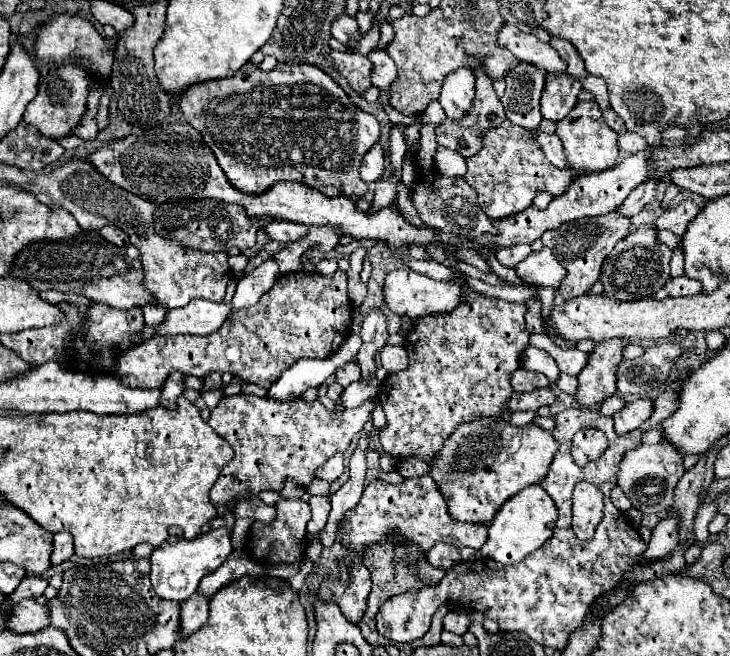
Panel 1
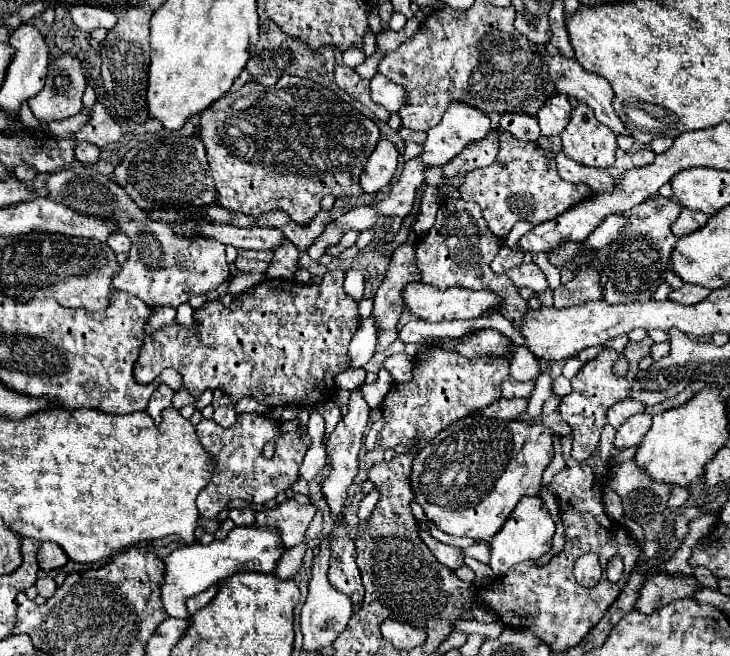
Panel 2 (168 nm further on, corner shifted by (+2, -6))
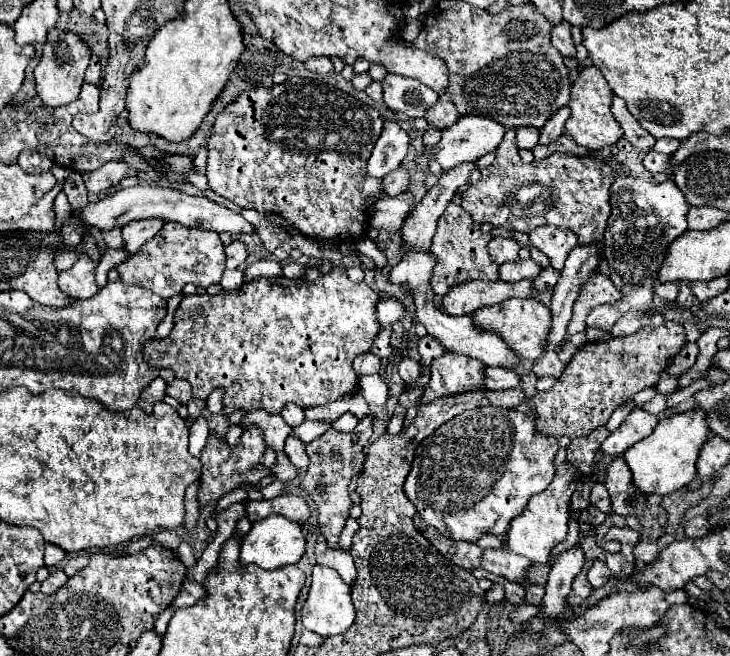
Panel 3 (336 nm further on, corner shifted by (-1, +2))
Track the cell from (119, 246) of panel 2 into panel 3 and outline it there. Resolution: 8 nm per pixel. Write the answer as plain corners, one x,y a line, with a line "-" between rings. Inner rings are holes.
144,219
144,221
134,221
134,223
128,223
122,227
122,237
126,241
126,249
130,253
136,253
146,239
150,239
152,235
156,235
162,227
164,227
166,221
162,219

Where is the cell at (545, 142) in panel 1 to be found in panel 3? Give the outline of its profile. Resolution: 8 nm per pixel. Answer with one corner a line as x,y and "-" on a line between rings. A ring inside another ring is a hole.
630,175
614,179
610,187
610,205
612,215
608,217
604,233
604,257
608,263
608,277
618,289
622,289
622,299
614,305
596,307
586,319
588,327
596,327
606,333
614,327
620,315
632,309
650,311
658,269
666,257
668,245
688,229
686,213
690,209
682,191
670,179
664,183
652,183

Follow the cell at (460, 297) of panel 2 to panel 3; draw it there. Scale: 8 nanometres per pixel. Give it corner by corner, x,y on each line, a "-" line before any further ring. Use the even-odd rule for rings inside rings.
524,279
520,283
504,283
504,281
468,281
468,283
462,283
462,285
456,285
450,289
448,295
444,295
444,301
442,301
442,309
448,313
448,315
470,315
474,313
476,309
480,307
488,307
488,305
498,305
510,297
534,297
536,291
534,291
534,279

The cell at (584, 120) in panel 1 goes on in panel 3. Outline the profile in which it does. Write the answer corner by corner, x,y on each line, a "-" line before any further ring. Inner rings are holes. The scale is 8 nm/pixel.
586,63
580,69
580,77
574,81
572,85
572,93
570,93
570,117
566,121
566,131
572,135
572,139
586,149
602,149
606,145
614,145
616,141
622,139
622,127
618,125
618,121
614,119
614,115
610,113
610,101
612,101
614,93
608,87
604,75
600,73
598,67

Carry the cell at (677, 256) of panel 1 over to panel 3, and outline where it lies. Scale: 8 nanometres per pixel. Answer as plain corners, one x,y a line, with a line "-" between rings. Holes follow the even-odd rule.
660,283
660,285
654,287
654,291
656,291
656,295
660,299
672,303
678,297
678,293
680,293
680,285
678,283

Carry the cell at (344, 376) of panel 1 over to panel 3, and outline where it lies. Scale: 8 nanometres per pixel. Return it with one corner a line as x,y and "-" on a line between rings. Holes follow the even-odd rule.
364,353
364,355
358,355
354,359
354,371
358,375
372,375
372,373
380,373
382,369
382,359
374,353

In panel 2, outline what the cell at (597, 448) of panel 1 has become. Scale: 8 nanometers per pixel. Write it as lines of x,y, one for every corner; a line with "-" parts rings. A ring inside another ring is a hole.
645,337
643,341
635,343
635,341
629,341
627,347
623,349
623,353
615,351
615,349
603,349
595,359
587,361
587,365
571,379
571,385
573,385
573,391
561,399
561,405
559,405
559,411
561,411
561,417
573,427
573,451
571,451
571,457
575,461
585,461
595,449
597,449
597,443
599,443
599,435
601,435
601,429
605,427
607,423
607,409
611,405
615,405
617,401
625,399
629,395
629,389
631,389
631,383
633,379
637,377
639,373
639,359
647,357
649,355
649,349
651,349
653,341
651,337
-
619,357
627,357
629,361
629,371
625,377
619,377
613,373
613,365
619,361

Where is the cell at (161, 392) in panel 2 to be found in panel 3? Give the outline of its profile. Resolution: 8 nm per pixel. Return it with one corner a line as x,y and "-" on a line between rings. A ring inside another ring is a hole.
154,379
144,391
142,391
142,397
138,399
138,407
144,409
146,413
152,413
152,407
156,401
162,401
166,395
166,381
164,379

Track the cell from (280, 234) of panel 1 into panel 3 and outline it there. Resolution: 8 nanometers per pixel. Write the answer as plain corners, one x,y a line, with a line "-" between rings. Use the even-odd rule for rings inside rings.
136,185
136,187
128,187
128,189
120,189
116,191
112,197
100,199
98,203
90,203
82,215
80,221
106,231
106,229
114,229
114,227
122,227
126,223
130,223
132,219
148,219
148,217
162,217
166,221
176,221
184,227
200,227
206,231
228,231
232,235
240,235
240,233
254,233
254,227
244,221
244,217
240,213
234,213
222,205
212,203
206,197
190,197
186,193
174,191
174,189
162,189
158,185

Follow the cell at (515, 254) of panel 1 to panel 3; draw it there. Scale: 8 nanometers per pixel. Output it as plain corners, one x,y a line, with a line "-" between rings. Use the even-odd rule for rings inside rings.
494,237
494,239
488,243
488,253
490,253
490,257
494,259
494,263
498,263
498,265
502,265
502,263
506,263
506,261
518,259
518,251
520,251
520,245
518,245
514,239

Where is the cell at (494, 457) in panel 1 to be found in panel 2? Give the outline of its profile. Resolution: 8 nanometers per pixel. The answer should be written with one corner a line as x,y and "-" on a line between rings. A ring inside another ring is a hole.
471,413
463,421
457,421
443,429
429,445
417,451
413,459
411,489
419,505
423,505
427,519
441,531
455,537
471,537
491,541
491,537
503,527
511,511
523,495
539,495
541,475
553,459
553,433
541,423
525,421
499,421

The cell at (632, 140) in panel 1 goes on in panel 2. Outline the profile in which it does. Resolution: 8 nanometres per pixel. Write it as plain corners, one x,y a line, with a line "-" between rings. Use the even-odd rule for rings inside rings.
641,147
641,149
637,149
635,153
633,153
633,165
635,167
641,167
641,165
649,165
651,161
653,161
653,157
655,157
655,153
651,151
651,149
647,149
647,147

